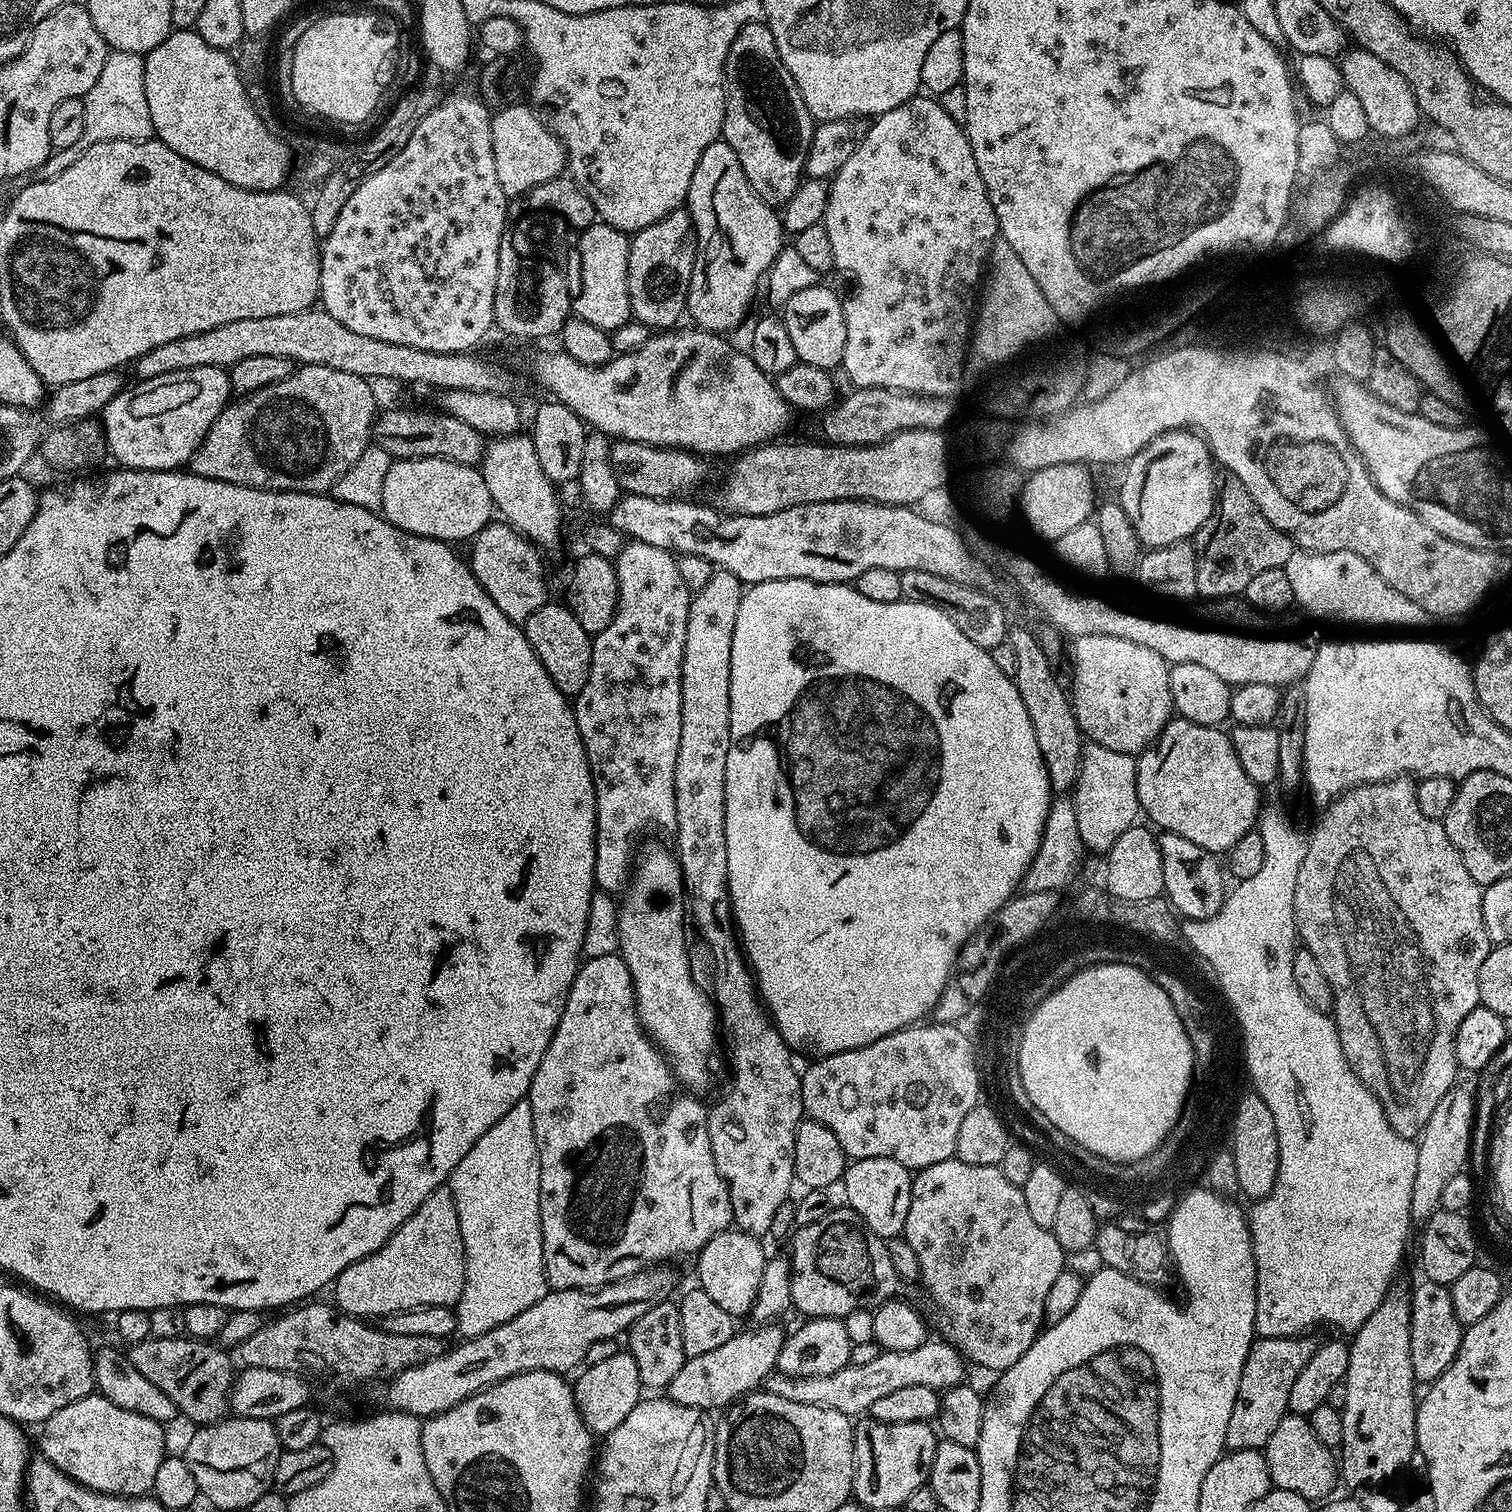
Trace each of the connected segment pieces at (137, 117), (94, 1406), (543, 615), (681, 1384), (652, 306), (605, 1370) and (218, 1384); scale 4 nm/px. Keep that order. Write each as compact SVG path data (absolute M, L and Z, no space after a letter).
M109 51L106 66L102 66L102 74L98 74L98 82L90 86L82 99L86 115L77 149L83 150L98 142L153 139L154 122L150 122L150 106L146 106L146 70L141 53Z
M99 1394L87 1396L78 1402L70 1402L70 1406L62 1406L62 1410L50 1414L39 1432L39 1451L50 1462L54 1462L58 1470L78 1481L83 1488L105 1492L111 1496L149 1495L154 1486L154 1474L158 1474L158 1466L162 1466L166 1455L165 1425L150 1418L142 1418L142 1414L134 1414L134 1410L122 1410L122 1406L114 1406L114 1402Z
M545 602L538 606L538 610L534 610L534 614L524 620L522 627L534 654L538 654L542 666L546 666L546 674L550 674L554 686L558 686L563 696L575 698L582 686L586 686L586 678L590 678L594 640L586 630L582 630L582 622L578 622L567 603L552 603Z
M773 1322L753 1327L753 1332L737 1331L730 1338L730 1342L725 1342L723 1346L718 1346L707 1354L687 1357L682 1370L674 1374L674 1382L667 1386L667 1399L682 1406L724 1410L749 1392L757 1391L777 1371L778 1354L786 1337L785 1329L780 1329L780 1326Z
M677 210L666 214L658 222L646 226L635 233L630 240L630 258L628 259L628 293L632 319L644 324L649 330L672 330L681 323L688 303L688 287L692 277L692 267L696 261L696 227L687 211Z
M619 1350L598 1365L585 1367L580 1374L581 1376L574 1380L576 1408L580 1411L585 1426L597 1437L603 1438L613 1432L625 1420L626 1414L630 1414L630 1410L634 1410L634 1406L642 1399L638 1365L628 1351Z
M185 1334L178 1338L146 1339L127 1349L128 1361L143 1374L149 1382L154 1382L174 1402L181 1417L193 1420L193 1425L215 1424L225 1419L230 1408L230 1393L234 1371L232 1360L219 1343L207 1340L193 1340Z

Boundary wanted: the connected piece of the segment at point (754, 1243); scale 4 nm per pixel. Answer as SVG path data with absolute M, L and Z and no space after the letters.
M725 1230L714 1234L714 1238L710 1238L710 1242L706 1242L706 1246L695 1257L696 1276L700 1279L697 1280L698 1287L710 1294L710 1298L714 1298L714 1302L718 1302L718 1306L722 1306L722 1310L726 1310L726 1314L733 1318L747 1317L754 1300L758 1298L766 1259L766 1251L760 1244L763 1243L749 1232Z

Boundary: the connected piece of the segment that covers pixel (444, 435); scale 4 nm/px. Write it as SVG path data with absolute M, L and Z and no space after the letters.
M388 408L379 413L374 425L374 436L379 447L384 448L396 460L417 460L423 456L440 456L444 460L453 460L459 464L479 465L484 459L486 447L485 437L481 436L470 422L462 422L459 418L447 414L435 414L430 412L407 412L404 408Z

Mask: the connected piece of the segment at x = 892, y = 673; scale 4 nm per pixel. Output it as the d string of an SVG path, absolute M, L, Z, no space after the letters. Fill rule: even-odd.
M775 580L751 585L741 595L738 606L738 622L734 622L734 646L730 646L730 754L726 754L726 862L728 863L728 896L732 900L732 918L738 933L739 943L746 957L749 969L754 973L757 993L793 1053L800 1052L807 1058L833 1056L846 1050L870 1046L886 1034L894 1034L903 1028L913 1027L933 1011L940 1000L942 990L948 984L956 967L956 958L970 937L981 931L995 917L997 910L1004 907L1021 887L1028 867L1040 845L1048 805L1054 793L1048 782L1048 771L1042 762L1042 750L1038 750L1038 738L1034 738L1034 726L1030 726L1030 714L1022 706L1022 698L1012 677L1002 674L994 666L991 651L974 646L954 622L942 610L926 606L922 602L898 599L894 602L873 602L858 594L851 584L819 584L813 580Z

